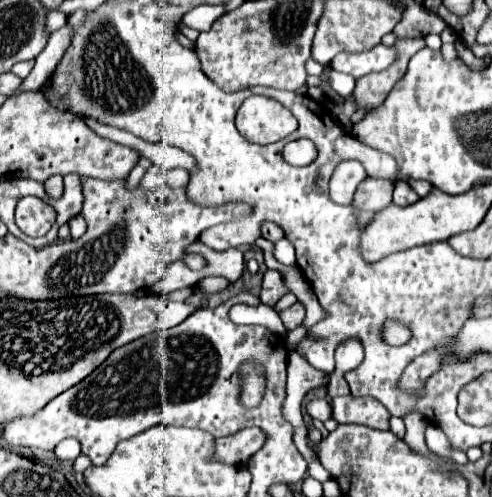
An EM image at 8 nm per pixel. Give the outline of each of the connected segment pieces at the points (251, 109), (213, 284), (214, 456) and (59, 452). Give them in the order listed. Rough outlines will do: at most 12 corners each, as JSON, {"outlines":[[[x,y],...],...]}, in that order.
{"outlines":[[[250,96],[236,114],[252,144],[296,130],[294,114],[266,96]],[[204,278],[198,290],[216,294],[228,286],[226,278]],[[244,428],[216,438],[210,462],[246,464],[266,436]],[[64,440],[56,446],[58,460],[74,462],[80,456],[78,440]]]}

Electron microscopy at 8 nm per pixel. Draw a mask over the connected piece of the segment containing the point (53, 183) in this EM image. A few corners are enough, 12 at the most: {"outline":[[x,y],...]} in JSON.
{"outline":[[54,174],[44,182],[51,198],[60,198],[64,189],[63,176]]}

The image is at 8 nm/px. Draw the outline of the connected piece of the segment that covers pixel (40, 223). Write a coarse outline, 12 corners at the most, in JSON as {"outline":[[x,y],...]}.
{"outline":[[36,196],[16,204],[16,224],[28,236],[44,236],[56,210]]}

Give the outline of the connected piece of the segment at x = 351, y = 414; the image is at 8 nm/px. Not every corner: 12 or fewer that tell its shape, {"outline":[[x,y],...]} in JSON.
{"outline":[[374,398],[331,400],[338,424],[388,428],[388,410]]}

